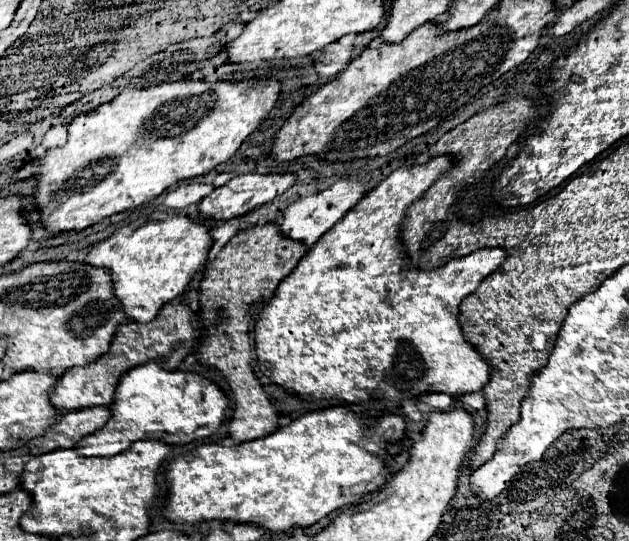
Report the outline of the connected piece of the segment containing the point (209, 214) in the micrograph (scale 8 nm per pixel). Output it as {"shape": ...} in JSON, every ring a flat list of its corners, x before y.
{"shape":[[242,174,242,176,234,176,224,186,220,186,212,194,208,194,200,202,198,210,204,218,210,218,210,220,232,220,236,216,244,216,244,214,252,212,254,208,260,208,262,204,270,202,272,198,282,194,292,184,294,184,294,174,268,174,268,176]]}

